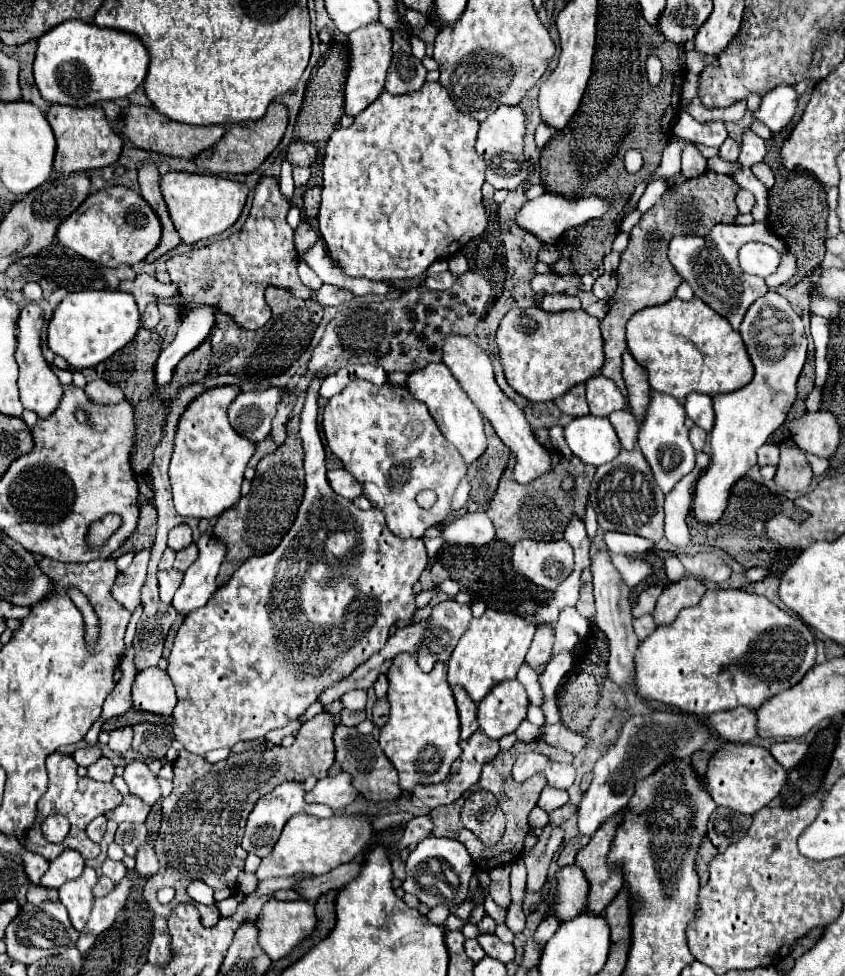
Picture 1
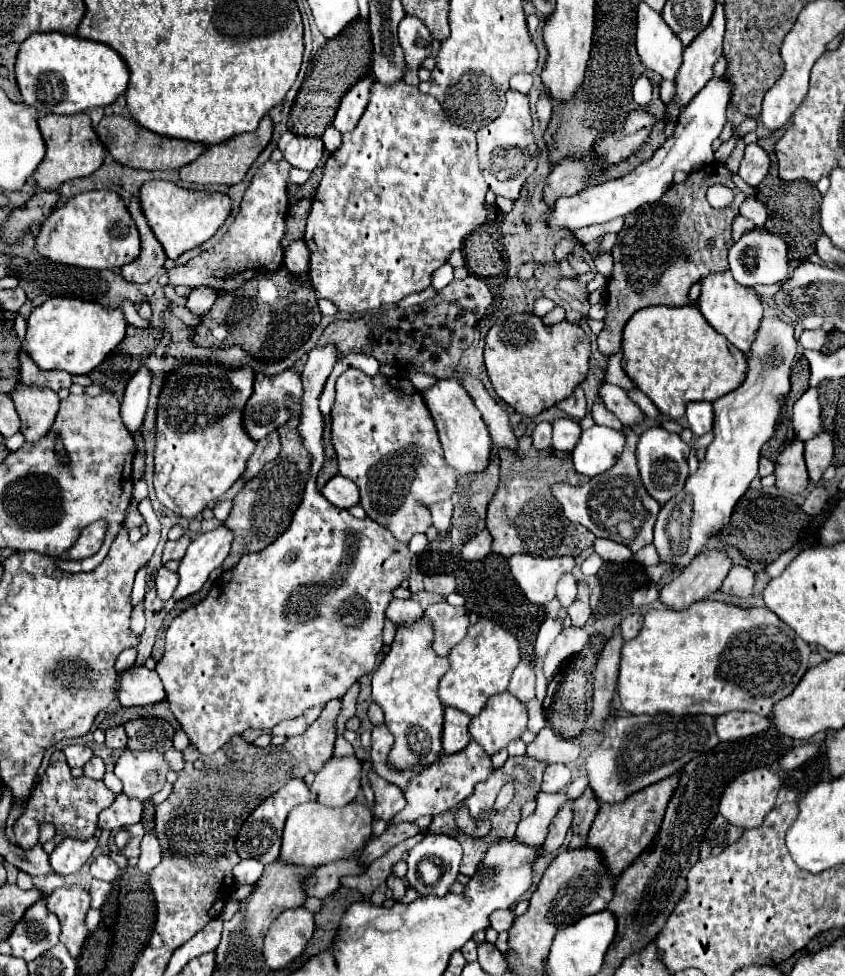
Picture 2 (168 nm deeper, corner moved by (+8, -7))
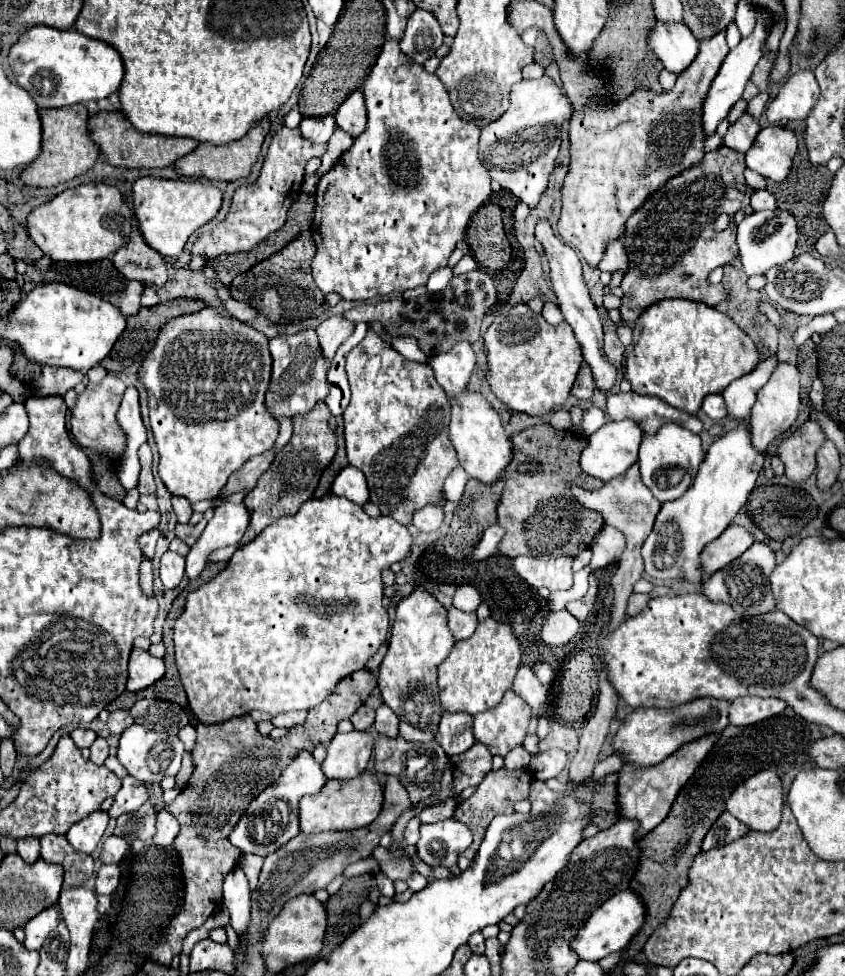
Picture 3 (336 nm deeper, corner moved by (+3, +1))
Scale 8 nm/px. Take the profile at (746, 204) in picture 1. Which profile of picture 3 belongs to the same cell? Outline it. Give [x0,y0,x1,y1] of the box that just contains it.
[750,189,776,211]

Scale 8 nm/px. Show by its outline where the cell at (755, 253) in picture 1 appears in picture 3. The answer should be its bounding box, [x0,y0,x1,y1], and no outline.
[738,209,798,277]

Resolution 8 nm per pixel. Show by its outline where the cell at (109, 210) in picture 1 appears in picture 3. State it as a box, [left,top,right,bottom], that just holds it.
[28,183,134,263]

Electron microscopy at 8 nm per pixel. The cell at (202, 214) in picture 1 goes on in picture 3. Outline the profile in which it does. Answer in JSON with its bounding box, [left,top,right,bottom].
[132,175,222,257]

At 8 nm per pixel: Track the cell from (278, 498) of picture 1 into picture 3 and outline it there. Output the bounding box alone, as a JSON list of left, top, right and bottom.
[238,403,336,547]

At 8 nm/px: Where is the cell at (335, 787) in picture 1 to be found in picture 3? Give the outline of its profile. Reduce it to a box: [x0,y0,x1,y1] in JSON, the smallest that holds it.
[322,731,374,779]

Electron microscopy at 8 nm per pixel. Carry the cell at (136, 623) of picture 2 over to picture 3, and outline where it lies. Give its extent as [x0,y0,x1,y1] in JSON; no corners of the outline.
[140,557,152,597]

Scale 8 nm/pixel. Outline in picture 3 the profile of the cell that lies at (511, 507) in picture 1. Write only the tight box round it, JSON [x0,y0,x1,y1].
[498,423,604,559]

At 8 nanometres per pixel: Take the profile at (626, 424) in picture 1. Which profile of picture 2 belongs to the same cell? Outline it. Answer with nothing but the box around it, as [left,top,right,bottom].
[591,395,623,429]

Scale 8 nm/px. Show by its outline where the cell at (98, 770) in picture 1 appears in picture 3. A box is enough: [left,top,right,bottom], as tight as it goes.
[90,737,108,765]

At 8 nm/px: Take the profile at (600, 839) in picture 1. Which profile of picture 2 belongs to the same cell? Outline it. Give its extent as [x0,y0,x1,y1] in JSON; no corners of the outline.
[587,771,681,877]

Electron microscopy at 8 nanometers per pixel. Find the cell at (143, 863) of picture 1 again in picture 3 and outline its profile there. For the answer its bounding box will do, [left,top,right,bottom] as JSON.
[152,811,180,847]

